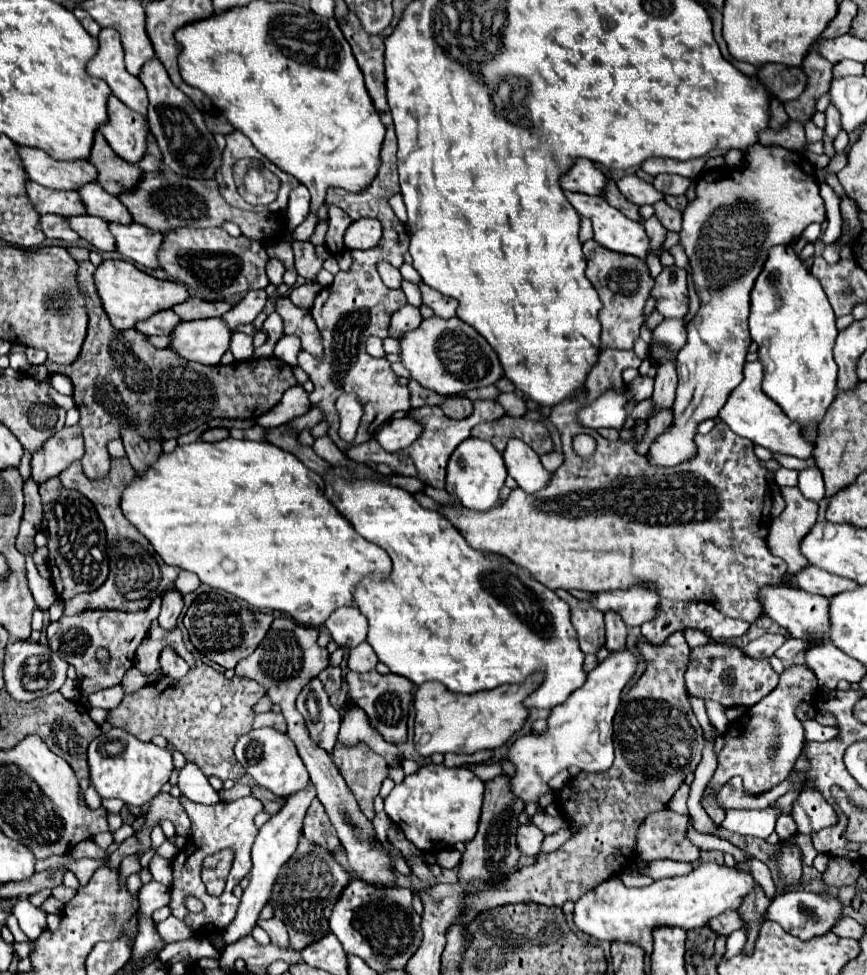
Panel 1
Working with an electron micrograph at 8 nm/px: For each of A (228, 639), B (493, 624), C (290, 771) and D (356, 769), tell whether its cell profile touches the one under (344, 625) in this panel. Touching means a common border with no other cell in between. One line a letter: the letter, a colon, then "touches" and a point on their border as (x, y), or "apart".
A: apart
B: touches (365, 618)
C: apart
D: apart

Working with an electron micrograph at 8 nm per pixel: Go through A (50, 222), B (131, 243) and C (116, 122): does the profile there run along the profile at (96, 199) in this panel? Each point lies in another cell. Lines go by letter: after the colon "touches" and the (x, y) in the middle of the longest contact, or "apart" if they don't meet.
A: apart
B: touches (121, 223)
C: apart

